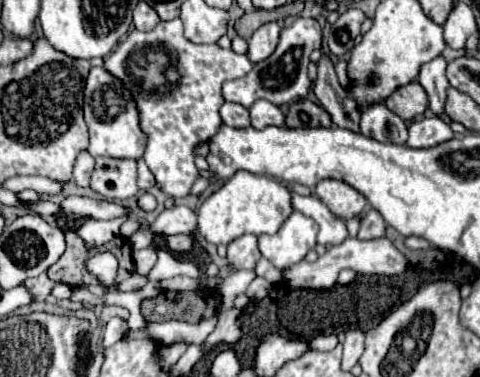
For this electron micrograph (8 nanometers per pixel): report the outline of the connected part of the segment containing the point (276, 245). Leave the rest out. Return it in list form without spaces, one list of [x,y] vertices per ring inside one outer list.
[[[292,212],[274,236],[258,236],[258,248],[272,266],[282,270],[304,260],[304,256],[316,246],[316,234],[318,224],[312,218],[302,212]]]

